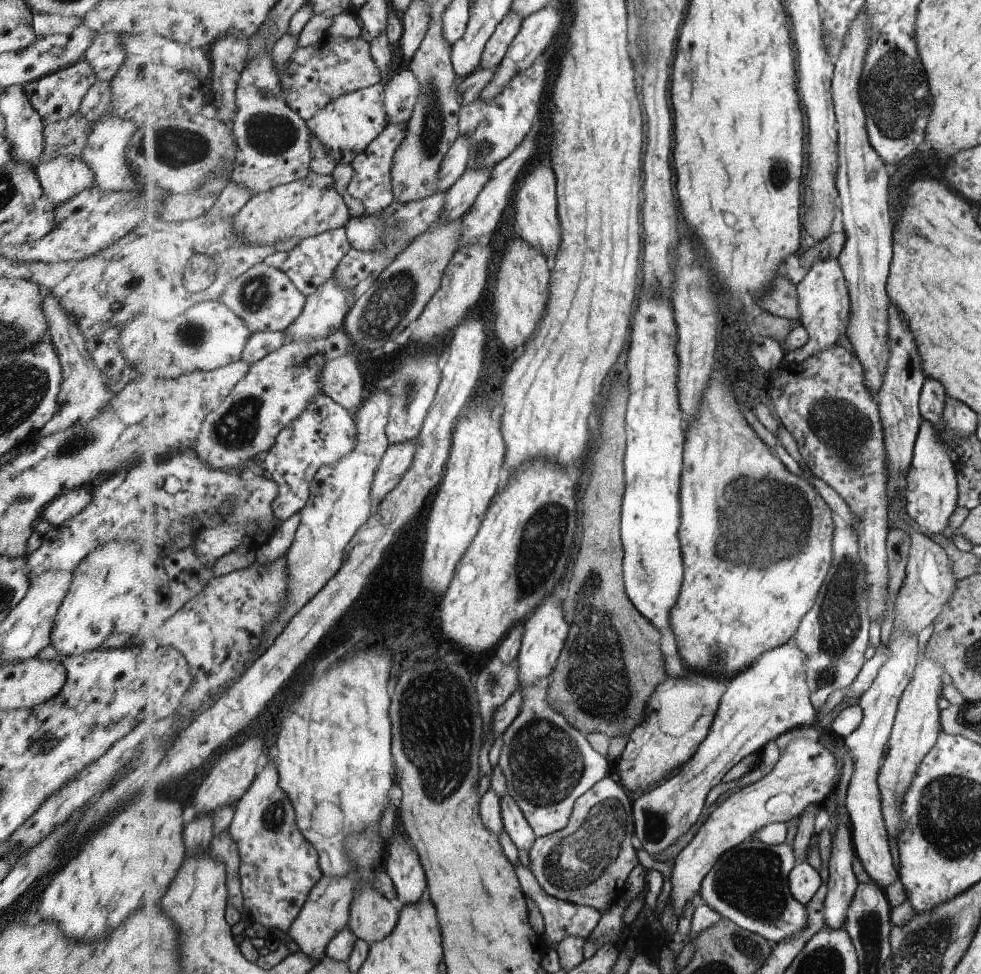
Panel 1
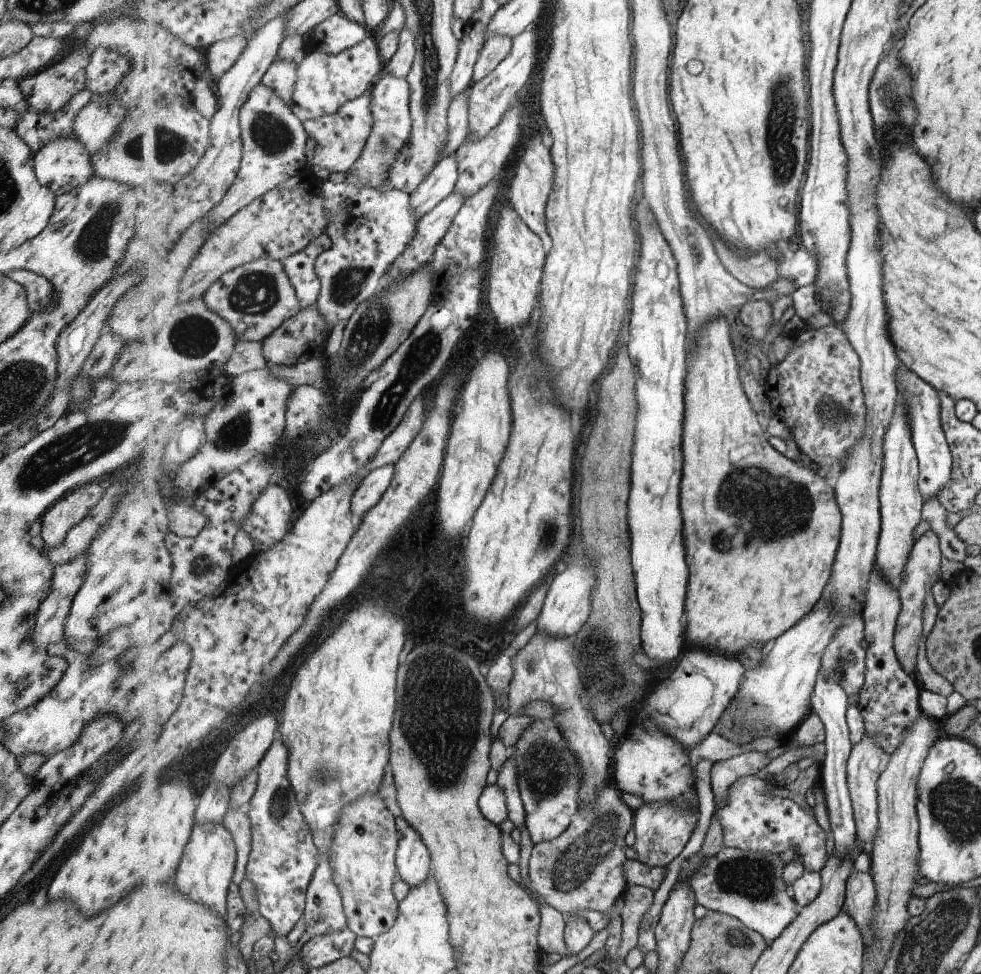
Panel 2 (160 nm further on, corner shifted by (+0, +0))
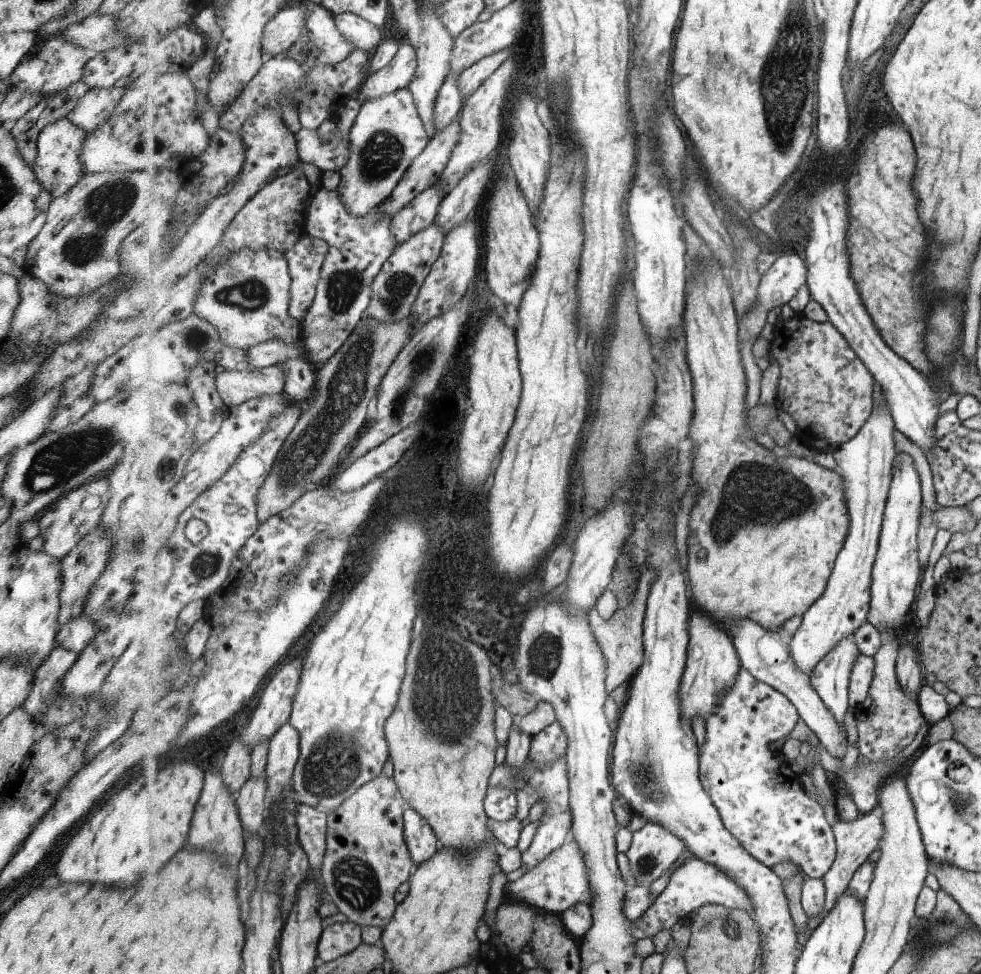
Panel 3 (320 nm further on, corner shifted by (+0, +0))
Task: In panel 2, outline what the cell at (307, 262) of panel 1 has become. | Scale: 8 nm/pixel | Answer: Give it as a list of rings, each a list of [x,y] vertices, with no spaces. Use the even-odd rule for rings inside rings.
[[[323,233],[319,238],[312,240],[302,251],[282,261],[295,287],[300,300],[300,308],[303,311],[313,307],[320,297],[322,282],[316,271],[316,260],[331,247],[331,237]]]

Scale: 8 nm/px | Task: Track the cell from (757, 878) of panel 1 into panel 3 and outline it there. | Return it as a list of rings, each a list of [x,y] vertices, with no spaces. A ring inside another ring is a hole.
[[[697,857],[687,859],[679,865],[670,876],[667,886],[662,890],[653,906],[633,925],[633,934],[637,939],[651,938],[661,930],[675,926],[681,918],[687,918],[708,904],[723,904],[731,909],[739,907],[753,913],[752,898],[746,890],[738,885],[727,873],[715,865],[701,861]]]

